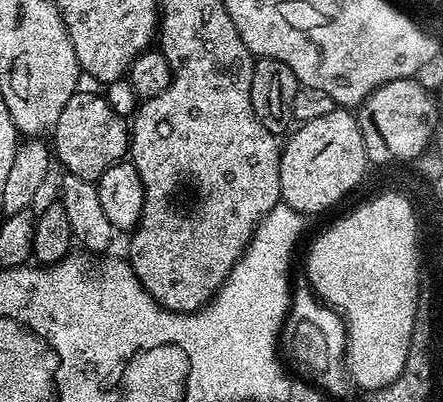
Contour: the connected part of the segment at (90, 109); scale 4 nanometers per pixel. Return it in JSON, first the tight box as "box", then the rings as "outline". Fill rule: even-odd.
{"box":[51,92,127,181],"outline":[[[74,92],[63,106],[58,121],[51,131],[52,151],[55,160],[65,167],[64,171],[80,179],[96,181],[112,164],[118,163],[127,152],[127,124],[122,113],[105,101],[104,95]],[[57,151],[57,152],[56,152]]]}

